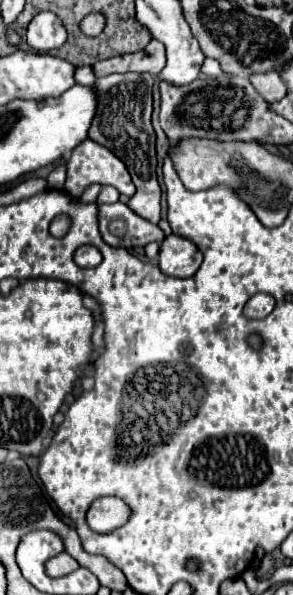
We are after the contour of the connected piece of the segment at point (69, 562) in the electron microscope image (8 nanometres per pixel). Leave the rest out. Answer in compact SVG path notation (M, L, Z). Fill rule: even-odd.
M63 551L63 553L59 553L57 557L51 557L51 559L45 563L45 573L47 573L49 577L63 577L63 575L67 575L69 571L75 571L77 567L79 567L79 563Z

